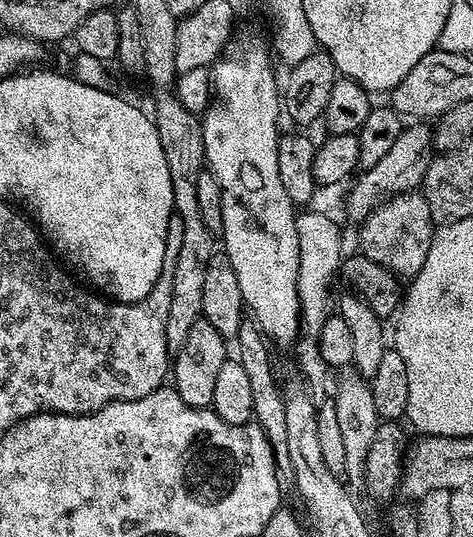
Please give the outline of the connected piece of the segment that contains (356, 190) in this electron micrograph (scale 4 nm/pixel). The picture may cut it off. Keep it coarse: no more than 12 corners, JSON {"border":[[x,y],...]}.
{"border":[[405,125],[387,154],[349,185],[361,222],[383,200],[421,185],[433,131]]}

